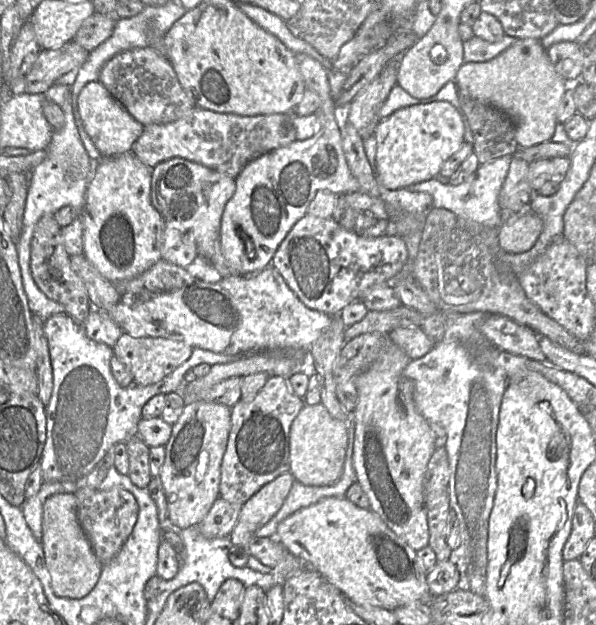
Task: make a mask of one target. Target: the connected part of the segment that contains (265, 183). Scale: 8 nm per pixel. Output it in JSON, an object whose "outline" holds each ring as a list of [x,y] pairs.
{"outline":[[[295,54],[295,57],[306,89],[312,90],[320,98],[320,106],[314,113],[319,119],[319,130],[309,139],[296,140],[260,156],[246,165],[236,178],[236,191],[227,202],[221,220],[220,244],[227,266],[241,276],[256,274],[272,265],[279,245],[294,224],[307,214],[308,207],[319,190],[328,190],[336,195],[362,191],[350,171],[343,151],[342,133],[335,117],[336,102],[331,95],[328,72],[319,61],[309,55]]]}

